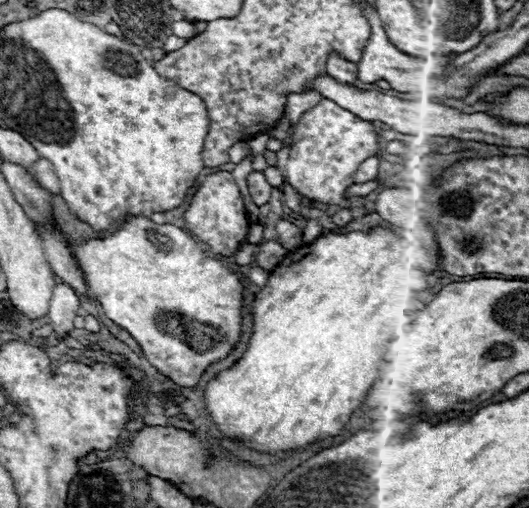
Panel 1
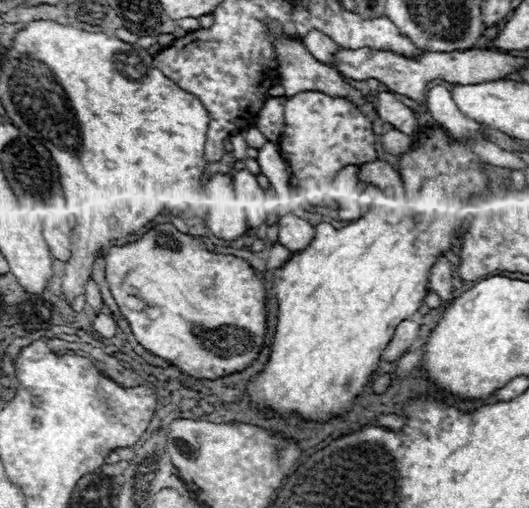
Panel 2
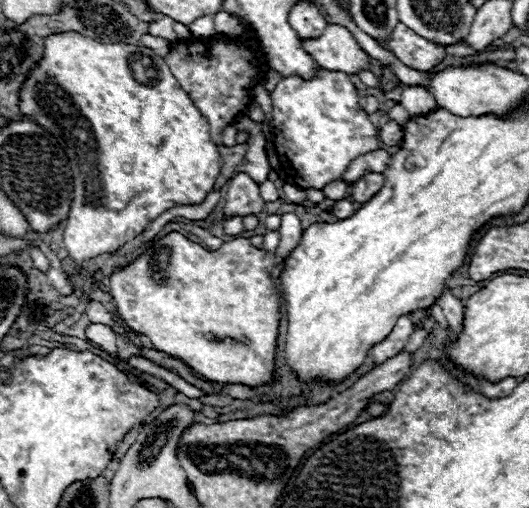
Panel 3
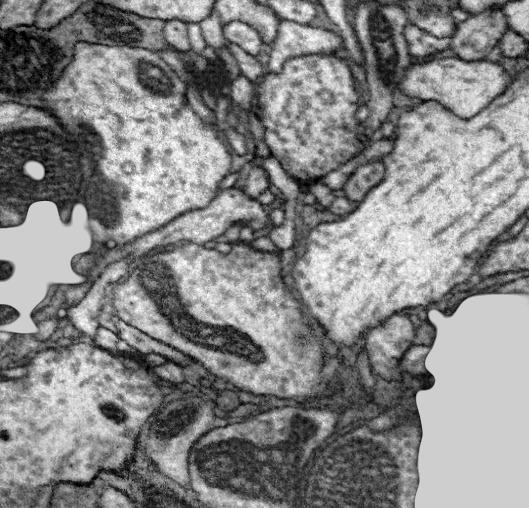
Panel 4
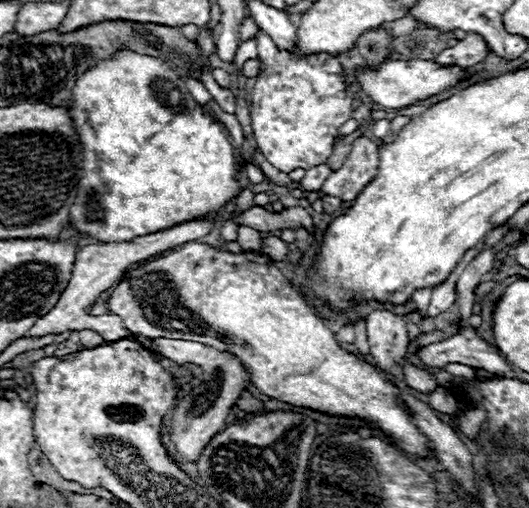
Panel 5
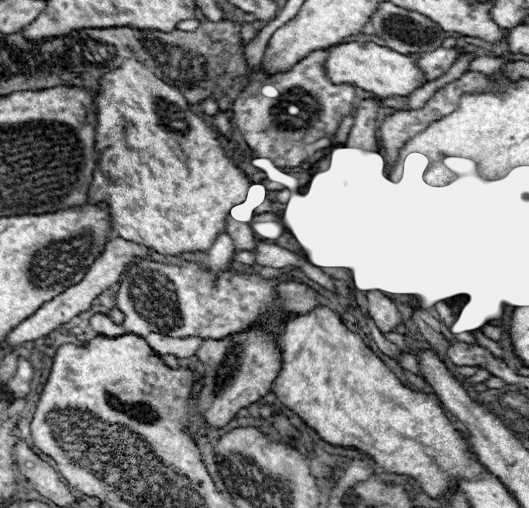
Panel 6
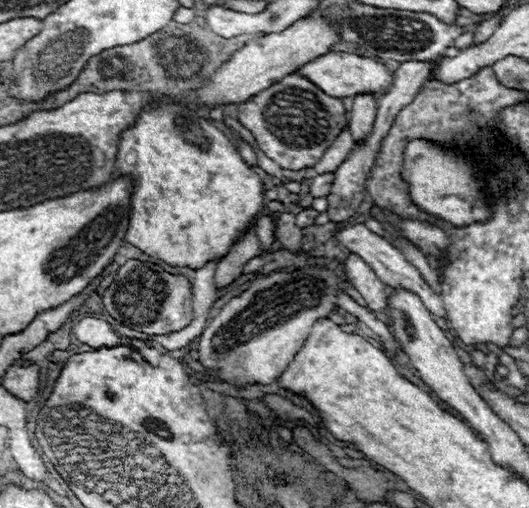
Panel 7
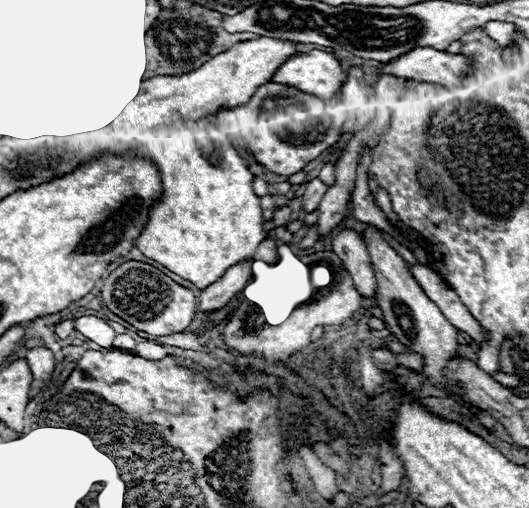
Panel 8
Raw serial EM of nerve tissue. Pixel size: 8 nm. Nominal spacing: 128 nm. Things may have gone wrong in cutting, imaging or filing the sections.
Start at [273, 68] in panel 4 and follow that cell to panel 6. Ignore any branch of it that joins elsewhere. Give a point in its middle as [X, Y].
[249, 0]

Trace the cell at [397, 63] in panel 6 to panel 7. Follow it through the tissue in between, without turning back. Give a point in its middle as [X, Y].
[339, 75]

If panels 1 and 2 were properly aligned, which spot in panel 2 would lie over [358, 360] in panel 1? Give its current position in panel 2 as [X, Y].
[362, 356]

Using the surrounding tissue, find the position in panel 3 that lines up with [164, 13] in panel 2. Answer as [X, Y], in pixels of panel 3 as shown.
[168, 13]

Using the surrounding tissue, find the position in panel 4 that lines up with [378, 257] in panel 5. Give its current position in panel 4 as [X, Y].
[383, 258]

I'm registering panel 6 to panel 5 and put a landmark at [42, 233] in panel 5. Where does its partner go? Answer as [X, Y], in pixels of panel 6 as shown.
[52, 219]

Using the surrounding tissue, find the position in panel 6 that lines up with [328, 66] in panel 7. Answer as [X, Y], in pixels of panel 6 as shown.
[329, 54]

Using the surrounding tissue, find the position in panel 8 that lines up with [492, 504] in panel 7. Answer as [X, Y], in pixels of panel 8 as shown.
[486, 497]

